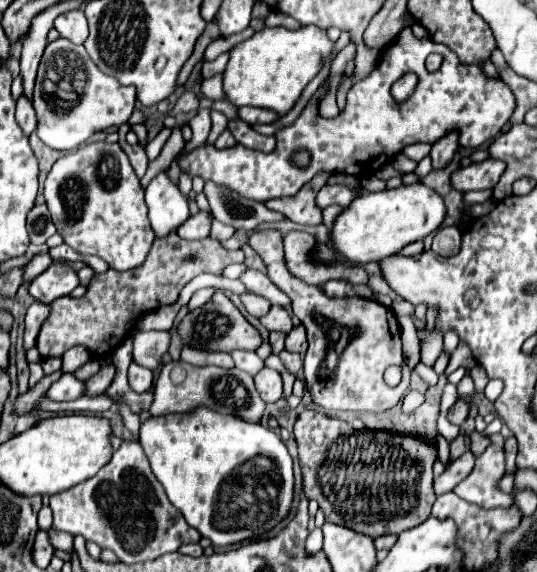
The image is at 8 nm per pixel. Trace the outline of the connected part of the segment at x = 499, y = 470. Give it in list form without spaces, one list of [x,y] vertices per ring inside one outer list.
[[[499,434],[491,436],[492,444],[481,455],[475,457],[474,470],[454,492],[484,510],[510,508],[514,504],[512,494],[504,494],[498,488],[500,478],[506,474],[504,468],[504,438]]]

